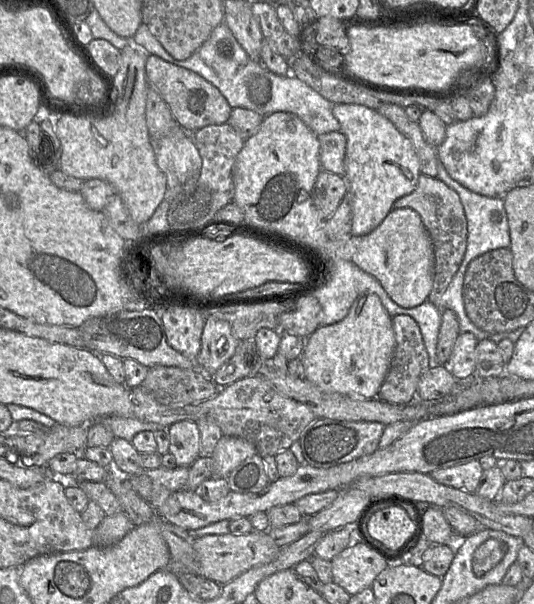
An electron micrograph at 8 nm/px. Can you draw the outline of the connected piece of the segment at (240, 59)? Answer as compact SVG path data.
M225 21L217 25L208 39L186 60L174 59L144 23L141 23L131 40L134 46L142 49L145 53L156 55L166 62L202 76L221 92L232 109L246 108L262 116L275 112L293 113L315 135L340 131L341 129L340 123L332 113L333 103L323 98L291 73L286 76L276 75L269 71L260 60L251 59L238 43Z

